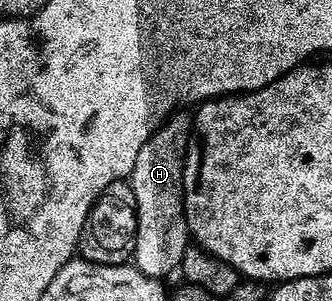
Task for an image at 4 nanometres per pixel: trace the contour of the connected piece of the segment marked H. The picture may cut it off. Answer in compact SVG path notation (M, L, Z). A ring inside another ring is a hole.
M177 110L156 129L156 133L138 150L134 158L134 170L130 183L134 190L136 203L136 250L134 267L147 276L165 278L175 273L180 259L190 246L188 223L184 217L184 156L188 153L188 139L192 137L192 116L187 111Z

